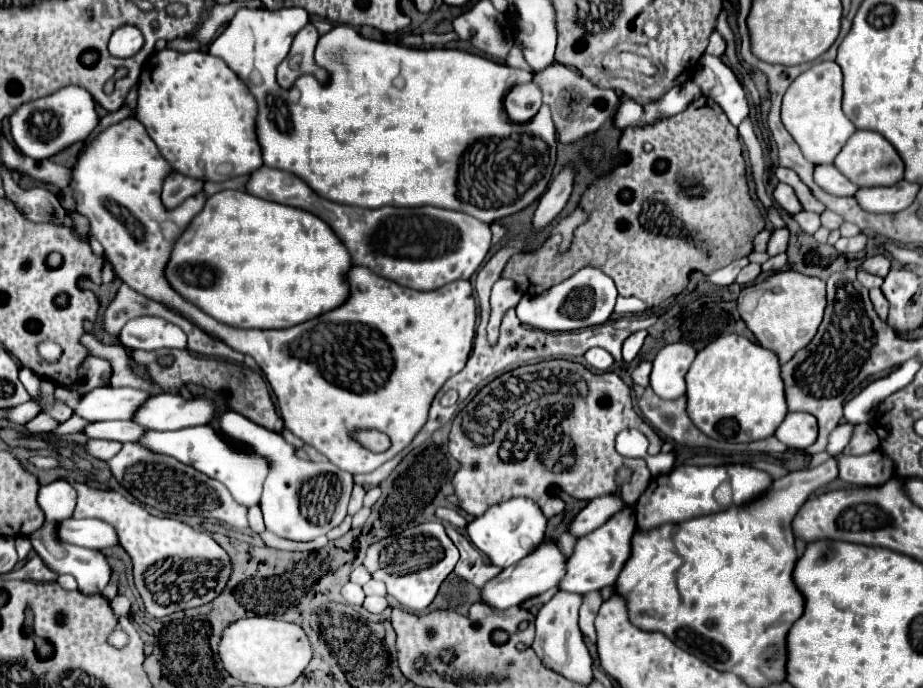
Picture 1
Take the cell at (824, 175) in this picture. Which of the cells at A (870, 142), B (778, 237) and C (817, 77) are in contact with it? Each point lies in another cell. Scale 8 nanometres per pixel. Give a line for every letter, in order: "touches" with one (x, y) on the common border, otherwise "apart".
A: touches (844, 176)
B: apart
C: touches (823, 163)

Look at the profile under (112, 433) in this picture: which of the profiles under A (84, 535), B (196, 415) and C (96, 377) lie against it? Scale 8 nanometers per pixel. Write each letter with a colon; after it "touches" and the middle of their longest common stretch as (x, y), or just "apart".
A: apart
B: touches (139, 425)
C: apart

